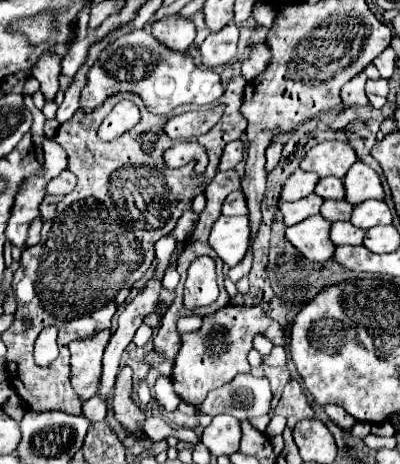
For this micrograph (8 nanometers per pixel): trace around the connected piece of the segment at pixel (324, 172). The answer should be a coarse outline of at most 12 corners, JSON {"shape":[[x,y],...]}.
{"shape":[[344,141],[312,147],[300,169],[320,177],[344,177],[358,161]]}

